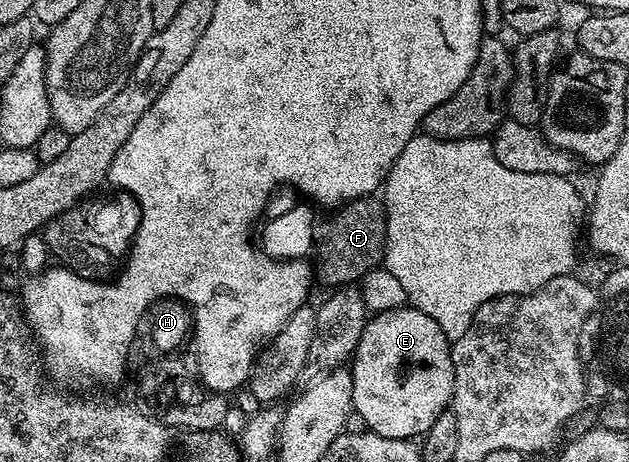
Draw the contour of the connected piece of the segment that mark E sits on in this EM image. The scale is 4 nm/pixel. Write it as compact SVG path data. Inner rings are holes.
M406 306L376 313L366 319L359 346L353 351L353 410L366 429L392 440L424 437L435 426L435 418L450 407L453 398L453 350L451 341L439 330L435 318L427 318L418 308Z

